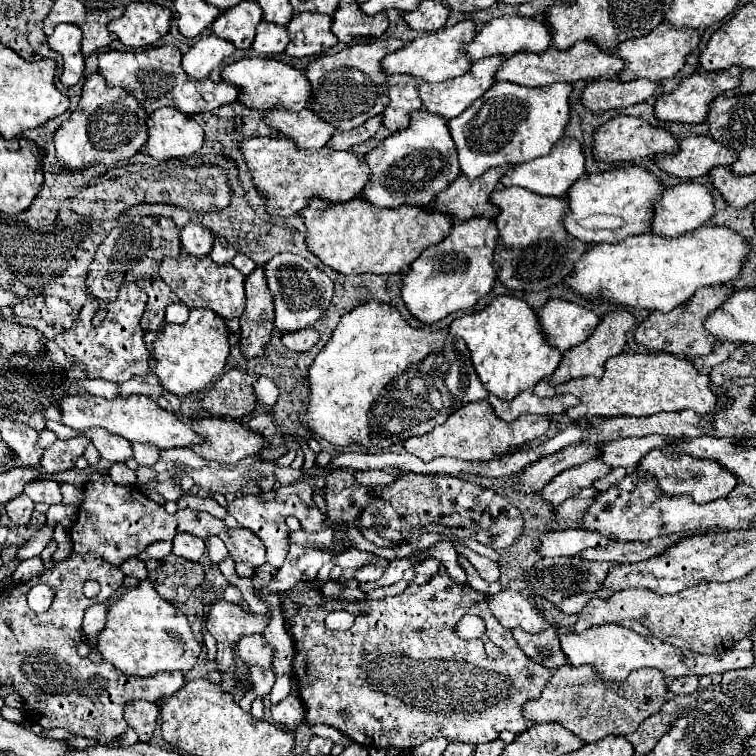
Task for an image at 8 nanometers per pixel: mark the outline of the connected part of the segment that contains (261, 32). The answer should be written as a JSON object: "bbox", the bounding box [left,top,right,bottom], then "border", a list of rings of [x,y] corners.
{"bbox":[252,20,288,56],"border":[[[262,20],[256,26],[256,38],[252,42],[252,48],[260,54],[260,56],[274,56],[274,54],[282,54],[284,48],[288,44],[288,36],[286,36],[286,26],[278,26],[278,24],[270,24],[266,20]]]}

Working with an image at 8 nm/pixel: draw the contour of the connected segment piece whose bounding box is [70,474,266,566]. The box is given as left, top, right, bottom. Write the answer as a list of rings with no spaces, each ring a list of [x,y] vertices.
[[[92,474],[88,480],[84,488],[84,502],[80,504],[78,510],[78,520],[70,528],[70,538],[76,554],[94,554],[118,566],[122,564],[122,560],[138,556],[140,552],[146,550],[146,546],[154,542],[172,540],[178,532],[188,532],[200,536],[202,540],[218,536],[226,544],[232,560],[246,560],[252,562],[254,566],[262,566],[266,562],[264,544],[262,540],[258,540],[258,536],[254,536],[254,532],[246,528],[228,528],[222,520],[206,512],[194,512],[190,508],[178,510],[176,514],[168,514],[164,506],[150,500],[136,486],[118,486],[110,478],[104,478],[102,474]]]

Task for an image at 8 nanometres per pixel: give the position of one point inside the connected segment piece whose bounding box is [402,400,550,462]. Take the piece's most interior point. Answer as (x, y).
(474, 432)

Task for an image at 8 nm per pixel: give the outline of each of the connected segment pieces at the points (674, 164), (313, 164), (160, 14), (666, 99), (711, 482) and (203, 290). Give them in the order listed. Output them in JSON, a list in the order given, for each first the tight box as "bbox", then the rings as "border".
[{"bbox":[652,136,736,180],"border":[[[688,136],[680,140],[680,148],[674,154],[658,154],[652,158],[654,164],[676,178],[692,180],[706,176],[714,166],[730,166],[736,156],[730,148],[722,148],[710,136]]]},{"bbox":[238,138,368,218],"border":[[[248,138],[242,140],[238,148],[242,150],[242,156],[252,174],[252,182],[256,184],[258,194],[264,198],[266,212],[270,216],[288,218],[294,212],[300,212],[310,198],[322,198],[324,202],[348,202],[350,198],[356,198],[358,192],[362,192],[362,184],[366,184],[368,176],[368,168],[362,164],[362,158],[352,152],[330,150],[326,146],[320,150],[296,150],[294,144],[290,144],[286,138]]]},{"bbox":[108,2,172,48],"border":[[[130,2],[124,16],[108,24],[124,46],[144,48],[162,38],[170,28],[172,12],[152,2]]]},{"bbox":[654,66,740,124],"border":[[[734,66],[730,70],[722,70],[722,72],[696,72],[692,76],[688,76],[686,80],[680,82],[680,86],[670,92],[670,94],[662,94],[656,98],[654,102],[654,114],[660,122],[682,122],[682,124],[700,124],[706,120],[708,116],[708,104],[720,96],[726,90],[732,90],[740,84],[740,68]]]},{"bbox":[638,448,738,504],"border":[[[666,448],[648,452],[640,460],[638,472],[650,472],[658,480],[658,486],[662,488],[662,492],[666,492],[668,496],[690,494],[694,498],[694,502],[700,502],[700,504],[728,496],[738,484],[738,478],[734,474],[730,474],[724,466],[720,466],[716,460],[702,460],[702,458],[688,456],[688,454],[674,454]]]},{"bbox":[158,254,244,320],"border":[[[180,254],[176,258],[162,260],[158,274],[188,308],[208,308],[216,312],[222,320],[232,320],[242,316],[244,276],[232,264],[218,266],[208,256],[202,260],[194,260],[192,256]]]}]

